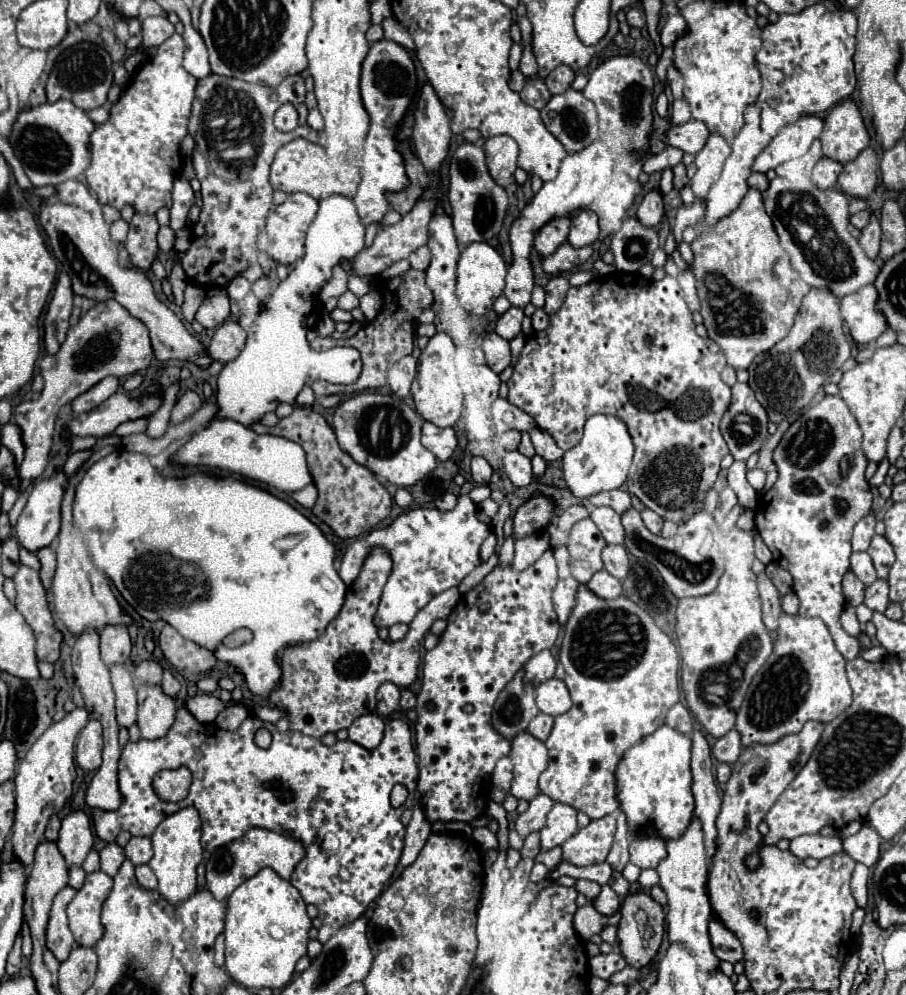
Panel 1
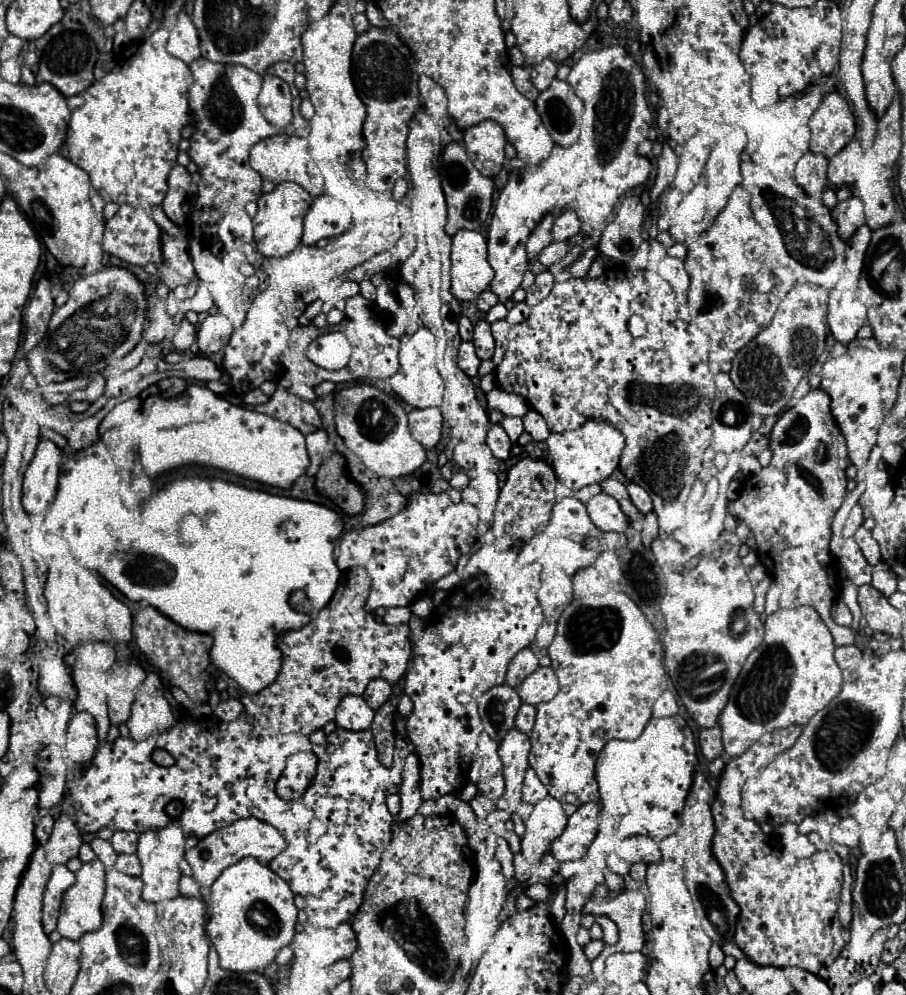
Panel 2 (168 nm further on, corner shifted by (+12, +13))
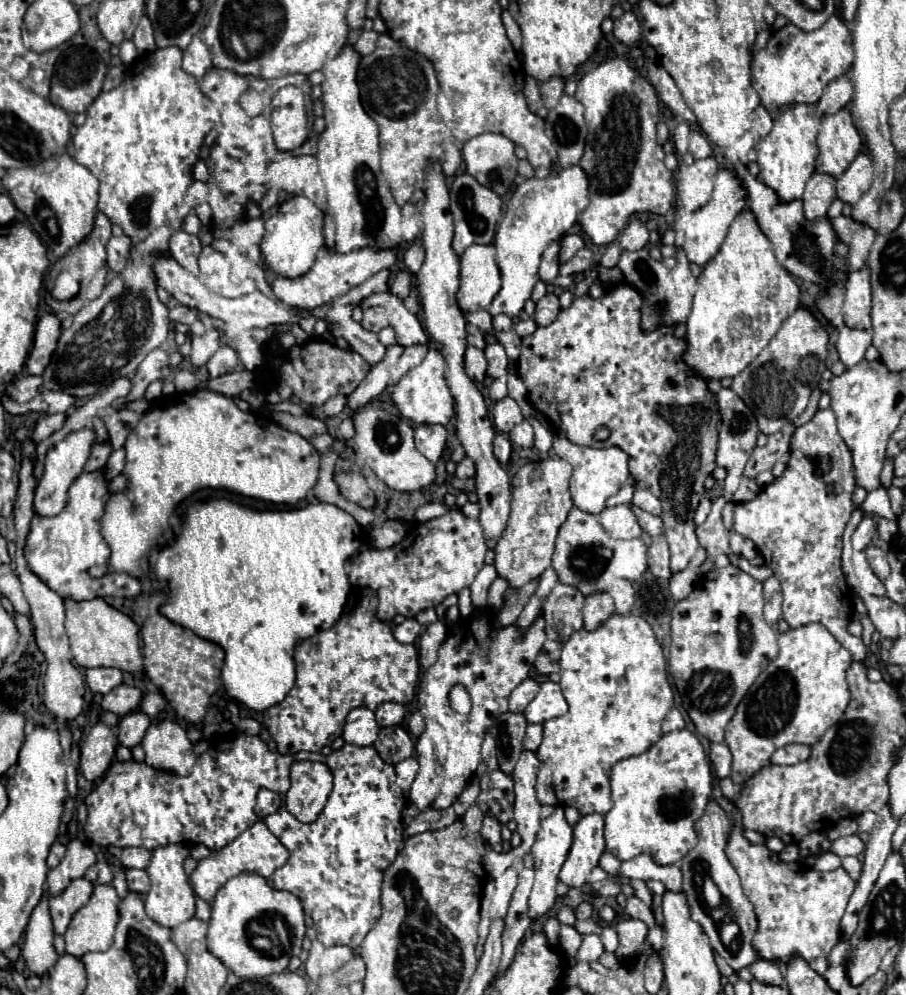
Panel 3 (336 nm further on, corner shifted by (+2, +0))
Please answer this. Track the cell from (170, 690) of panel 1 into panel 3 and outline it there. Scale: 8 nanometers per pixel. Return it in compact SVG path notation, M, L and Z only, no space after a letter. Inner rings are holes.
M146 694L144 700L142 700L142 704L140 704L140 710L146 712L148 716L152 716L152 720L154 720L154 716L156 716L158 712L162 712L164 708L166 708L166 700L164 700L162 694Z

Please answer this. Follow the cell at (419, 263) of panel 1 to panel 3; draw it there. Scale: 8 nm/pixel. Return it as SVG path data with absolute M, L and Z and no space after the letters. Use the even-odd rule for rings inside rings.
M410 244L404 252L404 264L408 266L408 270L412 274L416 274L420 270L422 262L424 262L424 248L420 244Z

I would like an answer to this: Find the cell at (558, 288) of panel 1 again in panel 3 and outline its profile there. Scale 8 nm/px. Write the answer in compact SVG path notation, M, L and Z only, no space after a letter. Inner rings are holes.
M546 294L540 302L536 302L536 312L534 312L534 322L538 326L548 326L560 312L560 302L556 294Z

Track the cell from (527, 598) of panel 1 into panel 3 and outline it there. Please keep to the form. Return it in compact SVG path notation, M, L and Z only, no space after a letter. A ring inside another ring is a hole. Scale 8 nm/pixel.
M476 608L468 618L460 618L448 632L448 638L442 642L440 650L438 650L438 660L424 670L422 674L422 682L420 682L420 692L418 692L418 708L420 712L438 722L444 732L446 732L446 738L448 738L448 756L446 756L446 762L444 762L444 782L440 786L440 792L432 804L432 808L448 808L456 802L456 798L462 794L462 790L472 782L474 774L476 774L476 768L478 764L482 762L482 754L480 754L480 748L482 748L482 740L488 732L488 728L492 726L494 718L500 716L502 712L508 710L508 696L510 692L522 682L528 678L532 666L534 666L534 660L546 640L546 632L544 632L544 626L546 626L546 620L542 620L542 614L528 626L528 628L520 628L518 624L510 624L510 626L494 626L494 610L492 608ZM456 684L462 684L470 698L472 698L472 710L468 716L462 716L458 712L452 710L450 706L450 700L448 700L448 692L456 686Z

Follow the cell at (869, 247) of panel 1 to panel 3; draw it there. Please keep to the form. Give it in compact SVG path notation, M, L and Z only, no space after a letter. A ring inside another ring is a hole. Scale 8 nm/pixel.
M870 268L852 270L846 276L846 298L842 306L844 324L850 328L870 330L870 308L872 308L872 290L870 290Z

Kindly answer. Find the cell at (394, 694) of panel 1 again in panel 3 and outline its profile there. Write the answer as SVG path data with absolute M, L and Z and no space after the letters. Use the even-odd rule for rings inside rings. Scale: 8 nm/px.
M384 702L376 708L376 720L382 728L386 726L396 726L404 720L406 716L406 710L402 704L396 704L396 702Z

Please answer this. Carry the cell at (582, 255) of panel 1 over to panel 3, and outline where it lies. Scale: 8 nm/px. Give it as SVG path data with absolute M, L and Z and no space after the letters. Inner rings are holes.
M582 248L576 252L576 256L564 264L560 264L560 276L574 274L574 272L586 272L592 266L592 252L588 248Z

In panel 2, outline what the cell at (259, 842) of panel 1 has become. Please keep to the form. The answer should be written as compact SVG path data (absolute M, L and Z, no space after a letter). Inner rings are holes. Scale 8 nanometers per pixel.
M248 817L248 819L238 819L232 825L216 829L210 835L202 837L196 847L186 851L186 861L190 863L198 885L210 887L226 867L238 863L240 859L250 855L250 857L256 857L260 863L268 865L280 851L284 851L284 847L286 847L286 839L278 829L274 829L266 821L260 821L256 817Z

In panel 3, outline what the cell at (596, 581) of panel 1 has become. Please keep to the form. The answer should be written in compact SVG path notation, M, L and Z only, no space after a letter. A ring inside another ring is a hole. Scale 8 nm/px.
M596 592L594 596L586 596L584 626L588 630L598 628L612 614L614 614L614 600L612 600L610 592Z

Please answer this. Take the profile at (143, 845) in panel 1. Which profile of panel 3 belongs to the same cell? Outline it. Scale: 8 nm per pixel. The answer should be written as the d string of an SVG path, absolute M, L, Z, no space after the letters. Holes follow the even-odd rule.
M124 848L122 856L120 856L120 862L122 862L124 868L144 870L150 862L150 856L152 856L152 852L146 850L146 848Z

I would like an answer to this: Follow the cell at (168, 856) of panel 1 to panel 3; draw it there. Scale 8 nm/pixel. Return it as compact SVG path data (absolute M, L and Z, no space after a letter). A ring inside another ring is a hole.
M168 844L168 846L162 846L162 848L156 848L152 852L152 860L146 868L148 876L150 876L150 882L152 882L152 888L150 892L146 894L146 914L158 922L160 926L166 926L166 928L176 928L178 924L186 922L188 918L194 916L194 890L192 890L192 884L182 868L184 860L190 856L190 850L184 846L184 844Z

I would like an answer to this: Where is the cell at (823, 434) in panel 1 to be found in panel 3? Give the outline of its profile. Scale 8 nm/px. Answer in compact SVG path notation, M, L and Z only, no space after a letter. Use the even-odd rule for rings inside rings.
M818 410L814 418L796 428L790 440L790 462L780 478L776 478L768 488L764 488L754 500L736 504L734 510L734 532L750 538L758 552L764 556L766 566L774 570L774 576L782 584L784 604L782 604L782 618L790 624L790 628L804 626L808 622L824 624L830 634L852 654L852 660L864 660L868 654L868 646L862 638L850 636L846 626L850 616L846 606L842 604L842 590L840 590L840 576L842 576L842 532L844 526L854 510L852 492L854 492L854 466L852 458L848 456L848 446L836 432L836 416L828 410Z

